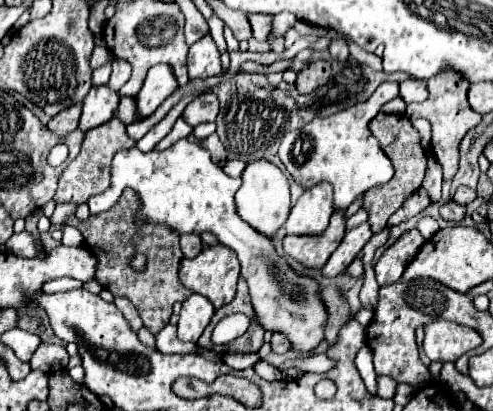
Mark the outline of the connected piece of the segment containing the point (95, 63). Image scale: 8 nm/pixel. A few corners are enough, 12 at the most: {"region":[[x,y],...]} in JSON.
{"region":[[95,47],[90,66],[100,68],[109,60],[110,51],[106,47]]}

